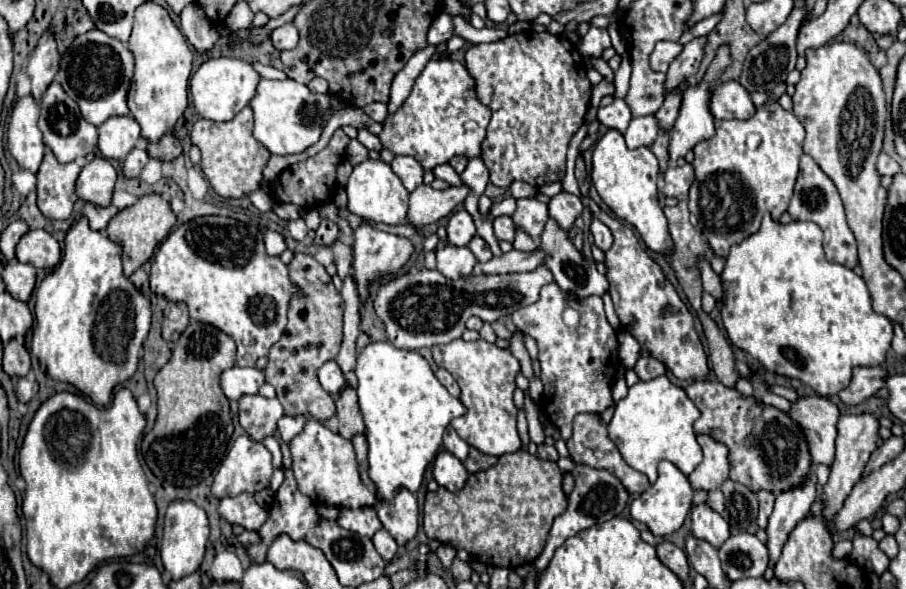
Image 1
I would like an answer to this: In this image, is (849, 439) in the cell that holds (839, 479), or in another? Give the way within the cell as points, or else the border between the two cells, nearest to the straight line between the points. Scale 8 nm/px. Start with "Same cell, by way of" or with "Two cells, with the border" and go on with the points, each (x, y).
Same cell, by way of (843, 460)

